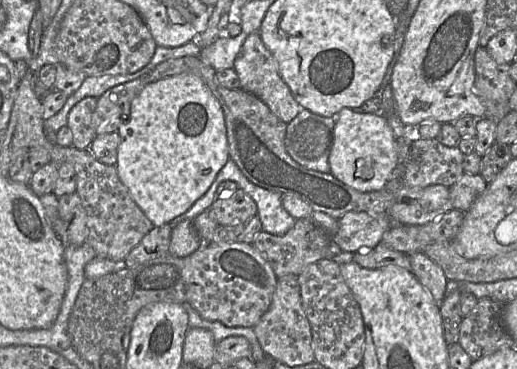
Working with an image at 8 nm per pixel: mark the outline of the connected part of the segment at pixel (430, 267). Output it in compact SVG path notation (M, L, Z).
M415 252L408 255L410 270L417 280L430 292L440 306L445 299L446 278L443 270L425 253Z

